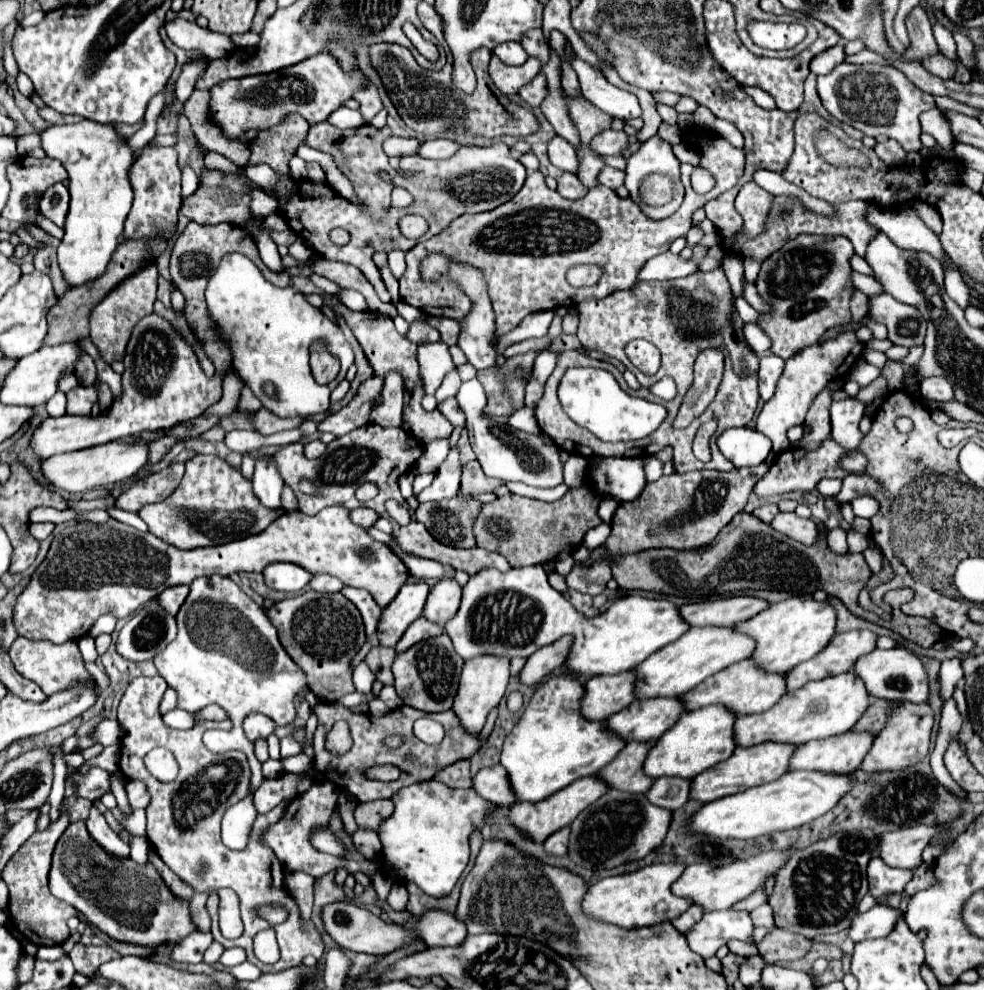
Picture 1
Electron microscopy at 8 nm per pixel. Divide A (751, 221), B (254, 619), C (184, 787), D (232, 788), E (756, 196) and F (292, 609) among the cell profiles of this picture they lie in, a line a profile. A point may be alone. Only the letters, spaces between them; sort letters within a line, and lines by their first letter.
A E
B
C D
F

